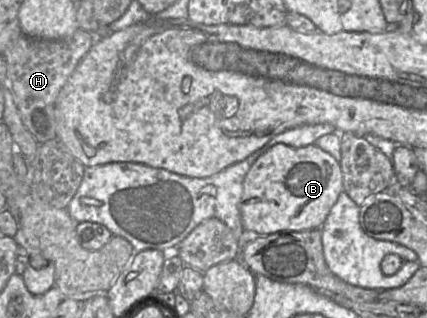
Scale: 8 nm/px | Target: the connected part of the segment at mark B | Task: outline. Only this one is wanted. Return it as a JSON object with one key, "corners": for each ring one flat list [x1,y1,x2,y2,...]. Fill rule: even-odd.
{"corners":[[276,144,254,162,243,182,240,213,246,232,245,239,281,231,320,229,342,191,343,181,340,163,316,144,301,148]]}

